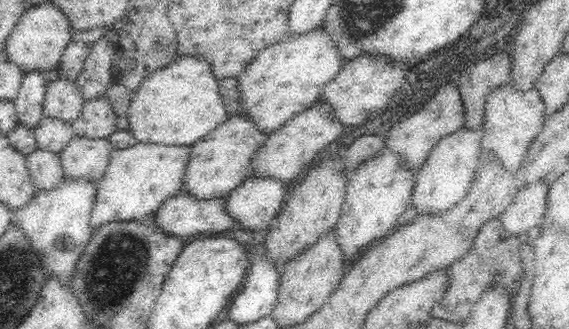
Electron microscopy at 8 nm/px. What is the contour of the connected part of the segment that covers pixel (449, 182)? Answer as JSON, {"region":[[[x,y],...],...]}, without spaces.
{"region":[[[463,126],[461,129],[444,136],[431,149],[418,170],[419,180],[417,180],[413,202],[411,202],[418,214],[450,209],[466,195],[478,167],[478,158],[482,153],[482,136],[482,126],[476,129]]]}

